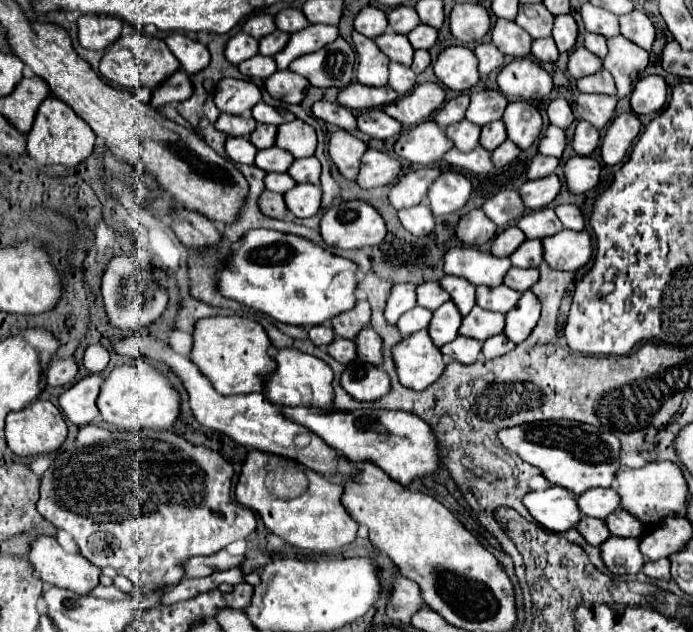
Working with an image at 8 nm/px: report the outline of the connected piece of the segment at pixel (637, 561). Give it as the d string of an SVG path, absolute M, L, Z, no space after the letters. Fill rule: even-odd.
M609 538L601 544L603 562L613 574L637 574L643 564L645 556L641 554L637 542L639 538Z

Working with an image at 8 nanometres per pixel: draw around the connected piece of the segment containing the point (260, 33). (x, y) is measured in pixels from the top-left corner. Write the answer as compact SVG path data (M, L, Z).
M259 12L259 14L253 14L247 18L247 22L243 24L243 32L253 36L253 38L263 38L267 34L271 34L275 30L275 16L273 14L267 14L267 12Z

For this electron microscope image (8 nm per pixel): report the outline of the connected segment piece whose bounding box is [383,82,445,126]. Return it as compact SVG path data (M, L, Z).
M425 82L413 88L411 94L397 98L397 102L391 102L383 110L399 120L403 126L415 126L421 120L429 118L435 110L441 108L445 100L445 90L437 82Z

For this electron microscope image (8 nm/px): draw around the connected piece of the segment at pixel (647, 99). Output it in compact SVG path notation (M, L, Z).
M643 76L631 94L635 114L659 112L667 102L667 82L663 76Z

